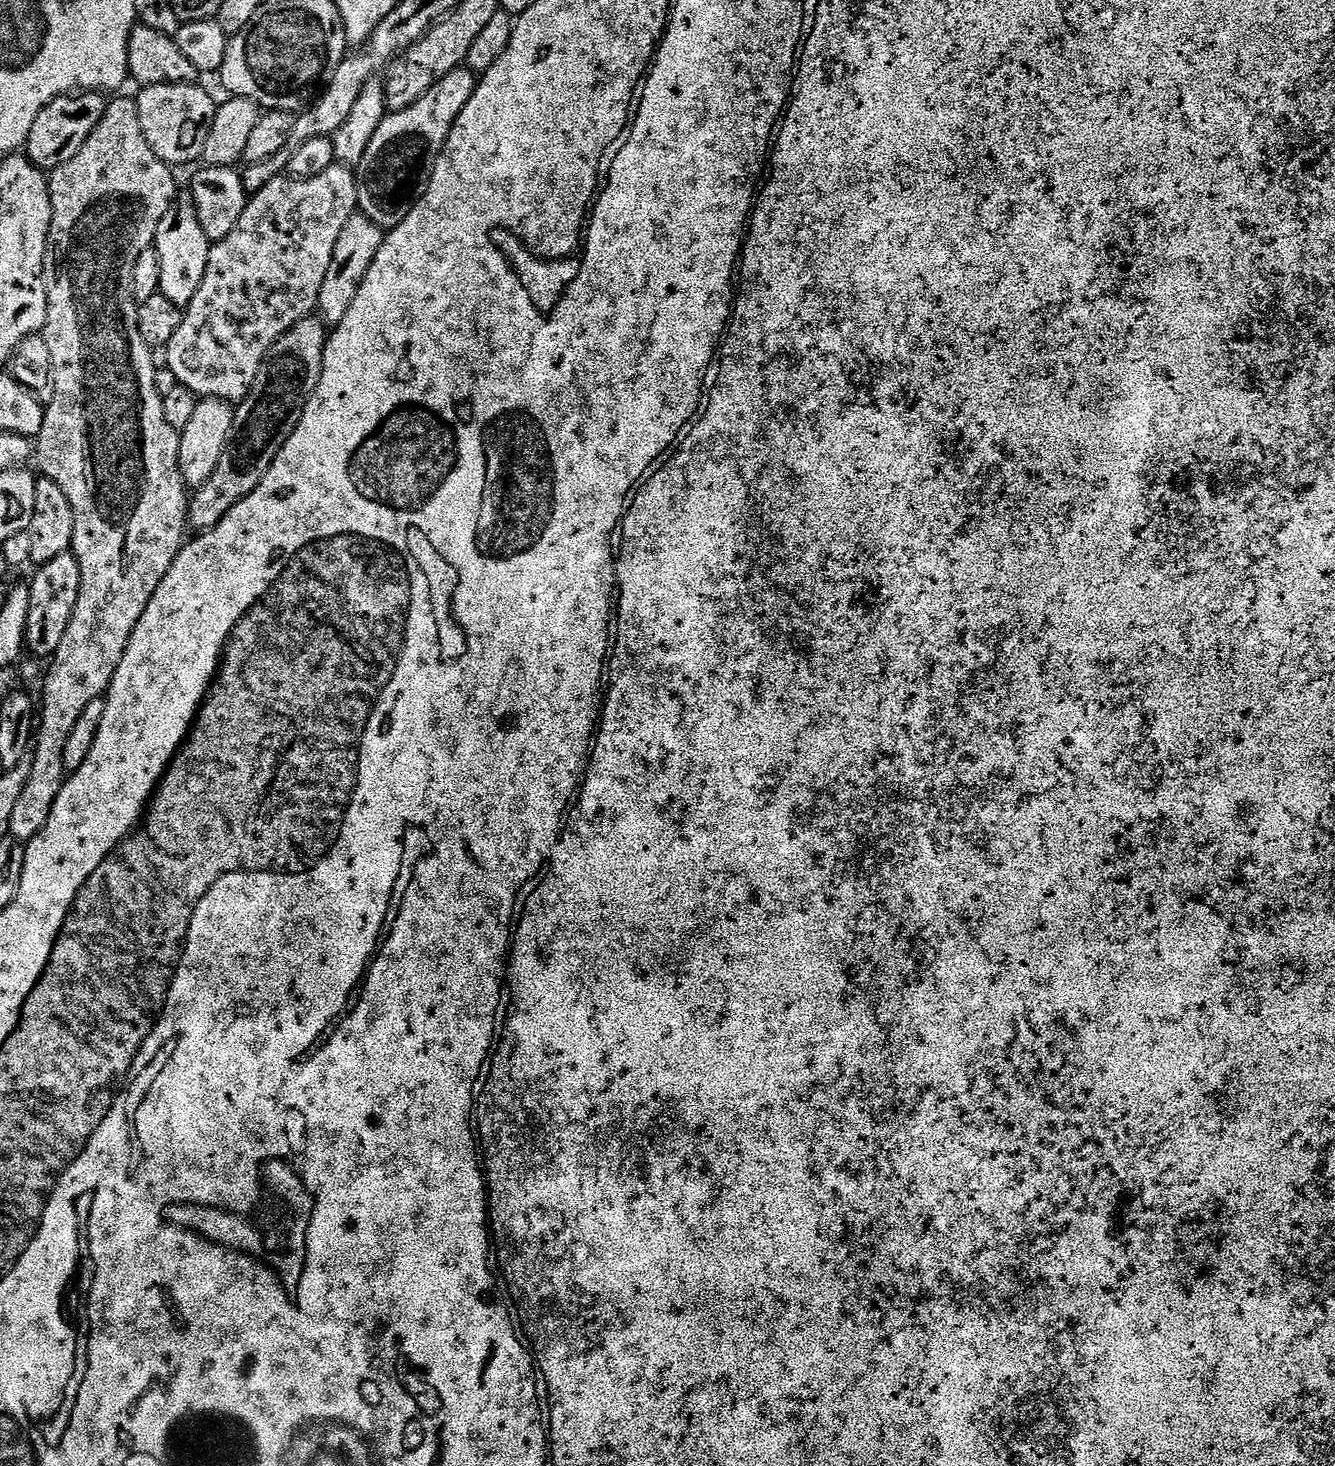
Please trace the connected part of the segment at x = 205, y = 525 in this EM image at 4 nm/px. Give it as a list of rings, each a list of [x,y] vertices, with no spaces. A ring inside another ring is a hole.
[[[309,318],[286,330],[282,338],[272,343],[272,349],[262,362],[250,390],[235,405],[232,429],[222,450],[218,470],[214,470],[210,479],[191,493],[188,502],[189,529],[202,533],[218,526],[218,522],[222,522],[222,518],[226,518],[226,514],[242,502],[242,498],[249,496],[260,485],[266,470],[270,470],[274,458],[278,458],[278,450],[282,450],[298,426],[306,402],[318,386],[325,339],[325,325],[319,319]]]

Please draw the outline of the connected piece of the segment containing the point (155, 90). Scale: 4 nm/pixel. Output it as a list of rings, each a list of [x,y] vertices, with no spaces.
[[[199,83],[159,84],[149,88],[141,87],[140,93],[135,93],[134,99],[138,106],[138,122],[142,124],[142,134],[150,144],[150,150],[154,150],[156,157],[164,164],[169,166],[192,164],[204,155],[206,134],[210,134],[210,126],[214,122],[218,104],[217,101],[212,101],[212,96],[206,89],[200,87]]]

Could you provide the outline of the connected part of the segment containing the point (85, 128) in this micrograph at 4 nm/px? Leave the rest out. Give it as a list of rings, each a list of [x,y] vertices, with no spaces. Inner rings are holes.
[[[82,92],[79,94],[69,94],[59,96],[54,102],[50,102],[34,118],[34,126],[30,126],[30,134],[26,145],[26,155],[28,161],[35,168],[51,170],[62,166],[62,162],[70,162],[78,150],[90,138],[94,126],[102,118],[106,100],[99,92]]]

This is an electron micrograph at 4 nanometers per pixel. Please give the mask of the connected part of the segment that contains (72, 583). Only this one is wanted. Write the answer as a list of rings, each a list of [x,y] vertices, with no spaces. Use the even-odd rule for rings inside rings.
[[[71,552],[58,554],[51,562],[39,565],[28,584],[30,590],[30,615],[26,617],[24,646],[29,657],[47,661],[62,646],[66,626],[74,618],[74,606],[78,603],[78,590],[82,586],[82,570],[78,570],[78,558]]]

